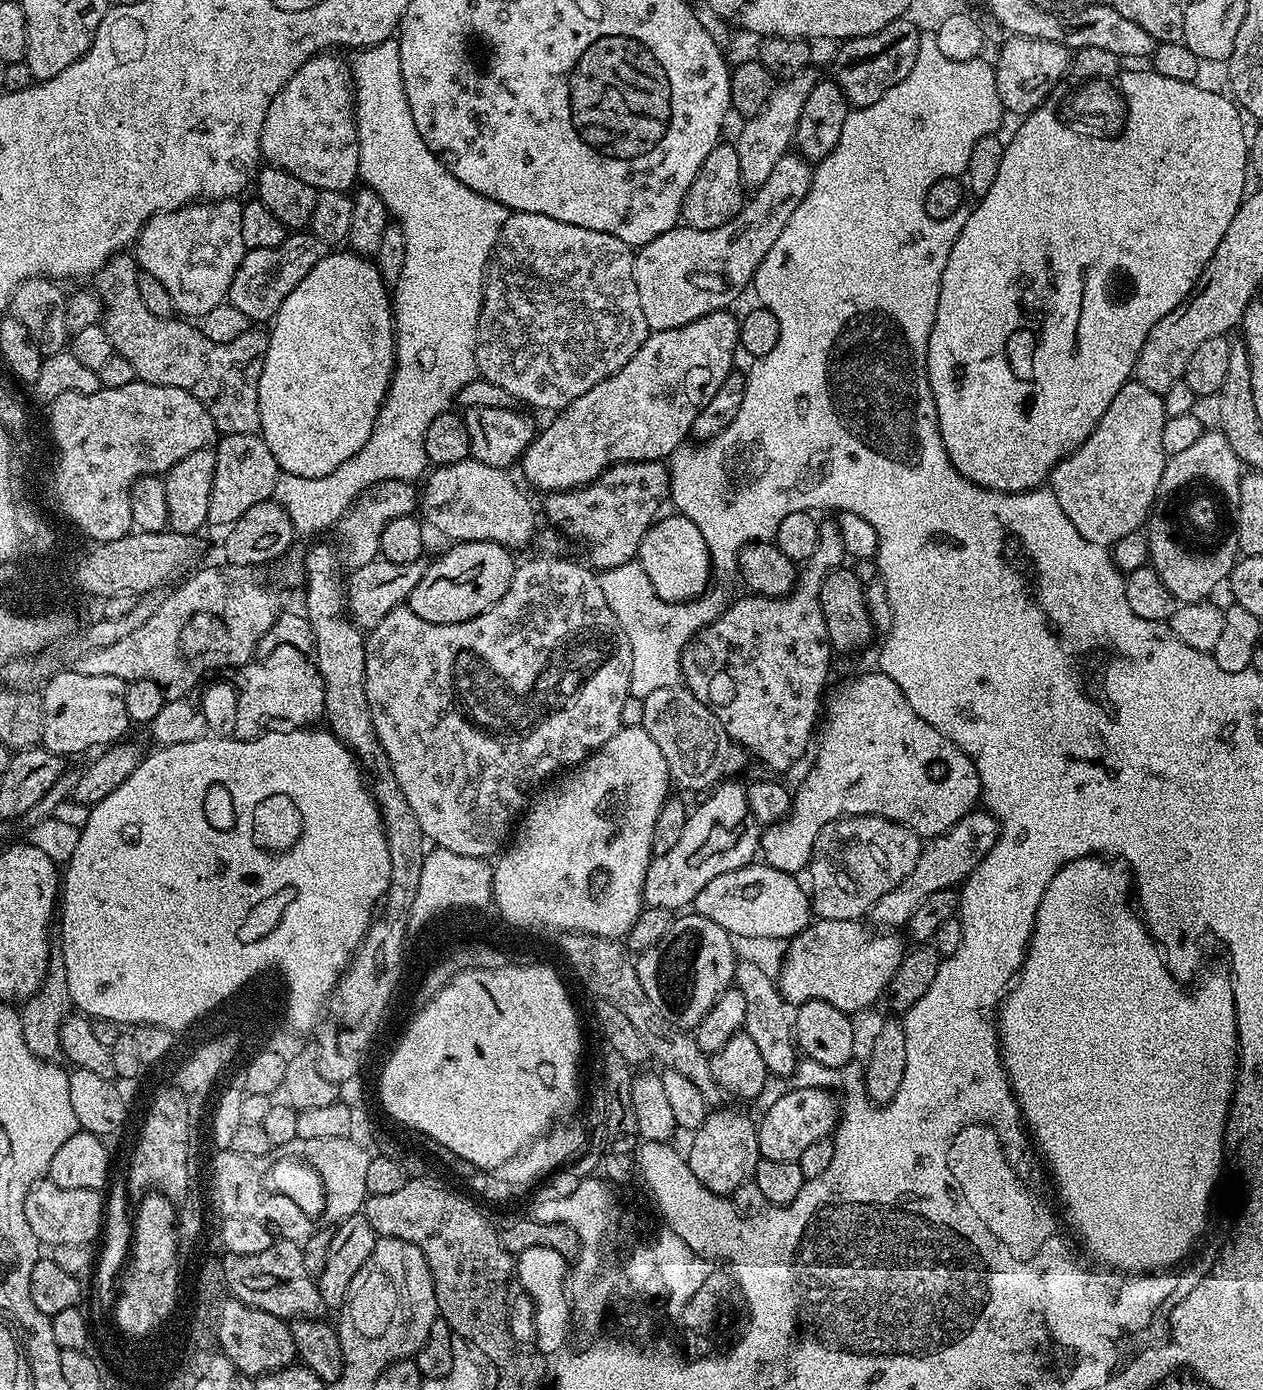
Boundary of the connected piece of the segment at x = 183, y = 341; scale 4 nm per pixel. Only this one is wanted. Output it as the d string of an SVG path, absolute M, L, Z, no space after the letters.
M135 255L111 256L94 277L95 295L102 305L102 323L110 334L112 351L134 366L136 379L154 386L186 390L210 410L217 433L259 433L258 378L268 349L268 332L249 330L225 345L206 338L195 323L184 318L158 318L146 310L138 294L138 265Z

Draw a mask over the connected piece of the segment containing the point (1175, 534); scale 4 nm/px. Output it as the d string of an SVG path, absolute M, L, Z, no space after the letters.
M1193 482L1179 489L1178 496L1180 500L1173 502L1169 512L1157 511L1148 517L1147 524L1164 524L1168 536L1176 540L1176 548L1188 552L1188 556L1216 556L1220 548L1228 548L1234 539L1235 525L1223 490L1207 482Z

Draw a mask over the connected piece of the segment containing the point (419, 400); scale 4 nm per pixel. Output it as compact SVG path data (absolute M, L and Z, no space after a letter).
M395 39L383 40L380 44L372 48L361 48L355 53L356 56L350 60L350 71L352 74L352 87L354 89L354 103L356 105L356 137L358 138L358 170L359 179L363 187L369 188L386 206L389 217L400 225L402 234L406 236L406 266L402 266L402 278L394 285L394 319L396 322L396 368L392 372L392 384L388 387L388 397L384 399L384 405L380 407L378 418L374 422L374 430L370 438L366 438L366 446L354 454L354 458L346 458L334 474L326 474L322 478L298 478L298 474L283 473L276 479L276 490L274 499L276 503L282 505L286 514L290 514L290 522L296 528L297 533L312 536L315 532L324 532L335 529L336 523L344 517L352 508L352 505L364 495L370 488L377 484L385 484L388 480L407 480L416 482L425 475L429 467L429 460L426 456L425 441L426 432L431 422L443 412L449 411L453 407L456 396L466 386L466 382L477 379L478 369L476 366L476 327L480 317L480 307L484 297L484 274L486 265L492 259L492 250L496 247L502 226L507 222L510 215L509 209L503 208L498 202L462 186L446 166L434 153L422 142L422 134L414 126L414 114L410 114L410 102L406 98L406 90L402 82L402 66L400 65L400 45Z

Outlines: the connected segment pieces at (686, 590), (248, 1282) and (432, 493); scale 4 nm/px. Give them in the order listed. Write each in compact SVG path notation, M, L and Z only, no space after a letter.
M679 514L661 515L656 523L650 525L640 543L638 563L641 573L654 586L654 594L666 602L685 604L709 591L708 579L714 576L710 550L702 530L690 518Z
M280 1238L270 1246L270 1250L262 1250L259 1254L225 1255L222 1263L227 1291L246 1306L266 1310L266 1314L281 1318L316 1318L325 1311L317 1281L306 1270L304 1249L297 1241Z
M471 458L448 467L433 467L427 473L423 481L424 488L422 484L422 491L418 496L418 508L421 513L424 511L423 519L427 527L437 528L442 535L449 536L449 541L452 542L494 541L510 550L528 545L536 528L534 510L510 475L512 474L507 469L486 466L485 463Z

